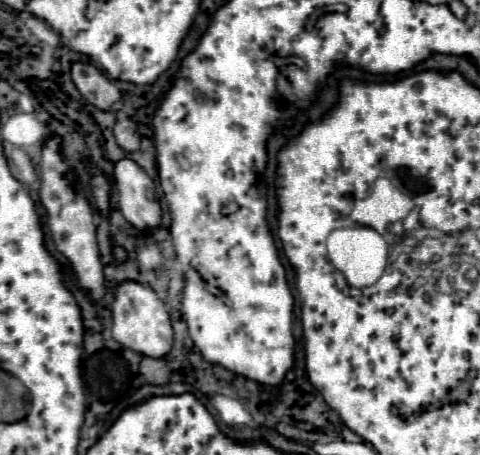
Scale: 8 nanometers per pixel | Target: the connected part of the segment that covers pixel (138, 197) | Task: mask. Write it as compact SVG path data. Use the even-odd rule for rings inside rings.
M130 158L114 164L114 184L124 218L138 230L160 226L160 204L152 178Z

